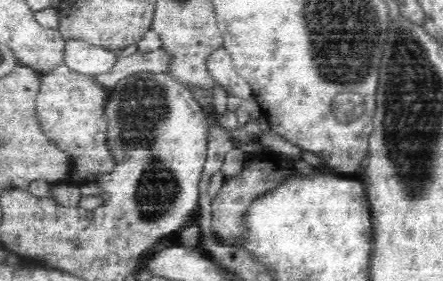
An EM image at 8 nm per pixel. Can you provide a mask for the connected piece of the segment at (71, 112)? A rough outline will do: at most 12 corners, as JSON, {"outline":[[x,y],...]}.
{"outline":[[64,62],[39,72],[38,128],[66,177],[36,198],[116,173],[111,88]]}

